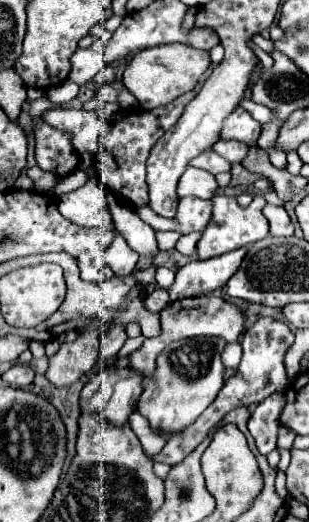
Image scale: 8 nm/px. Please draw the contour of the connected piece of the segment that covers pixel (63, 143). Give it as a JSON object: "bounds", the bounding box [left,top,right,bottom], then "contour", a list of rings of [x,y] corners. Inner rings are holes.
{"bounds":[35,124,79,176],"contour":[[[47,124],[35,126],[35,156],[37,166],[43,170],[49,170],[57,176],[67,176],[73,172],[79,164],[79,158],[71,146],[71,134],[53,130]]]}

